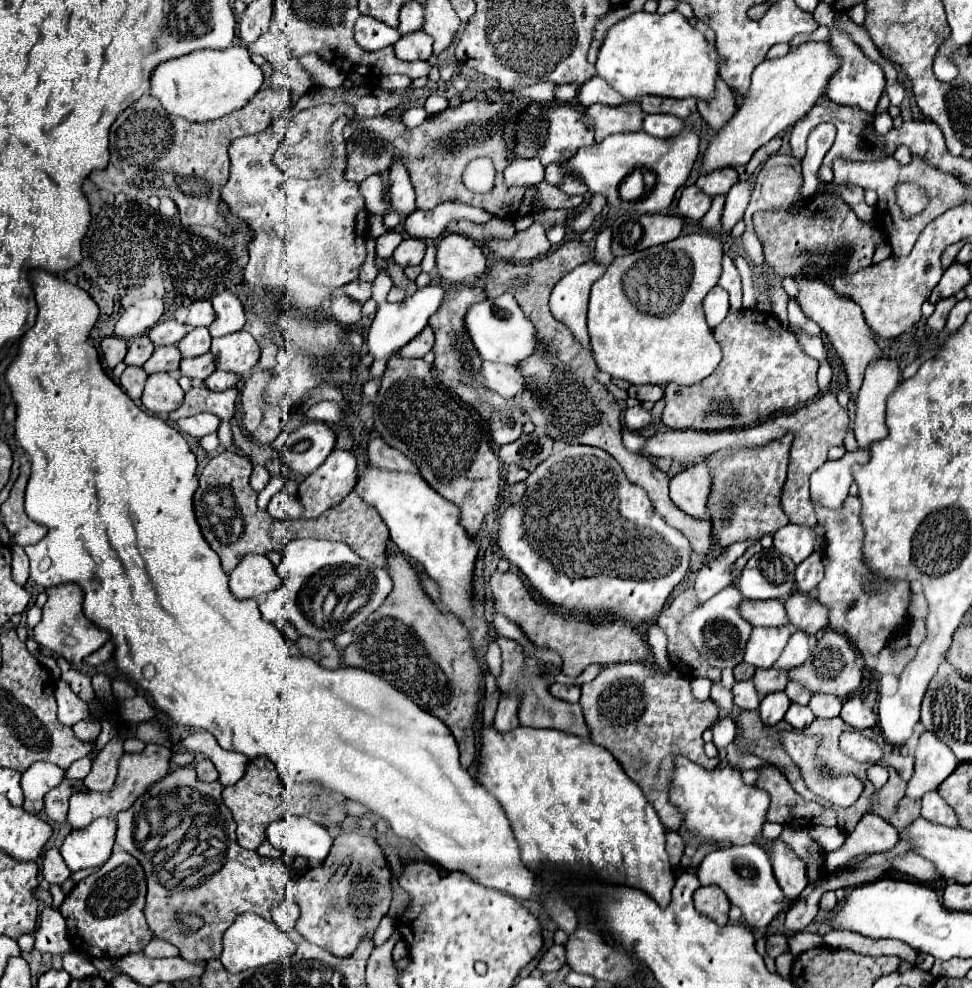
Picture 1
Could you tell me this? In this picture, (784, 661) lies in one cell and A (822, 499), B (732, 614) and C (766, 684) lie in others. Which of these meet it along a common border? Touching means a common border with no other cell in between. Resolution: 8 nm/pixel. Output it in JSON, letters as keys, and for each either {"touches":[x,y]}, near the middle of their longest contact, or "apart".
{"A":"apart","B":"apart","C":{"touches":[780,668]}}

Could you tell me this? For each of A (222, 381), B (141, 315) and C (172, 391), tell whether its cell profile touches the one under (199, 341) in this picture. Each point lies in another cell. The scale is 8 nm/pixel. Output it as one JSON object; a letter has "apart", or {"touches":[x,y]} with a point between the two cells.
{"A":"apart","B":"apart","C":"apart"}

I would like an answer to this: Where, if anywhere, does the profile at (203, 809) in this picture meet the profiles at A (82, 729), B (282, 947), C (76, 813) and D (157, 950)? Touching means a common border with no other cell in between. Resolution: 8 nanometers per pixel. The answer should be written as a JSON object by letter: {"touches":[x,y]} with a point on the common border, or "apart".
{"A":"apart","B":{"touches":[234,921]},"C":{"touches":[141,795]},"D":{"touches":[170,943]}}

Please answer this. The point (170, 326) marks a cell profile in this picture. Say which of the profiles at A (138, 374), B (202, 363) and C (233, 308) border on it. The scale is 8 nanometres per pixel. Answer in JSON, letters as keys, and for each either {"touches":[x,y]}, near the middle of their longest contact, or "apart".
{"A":"apart","B":"apart","C":"apart"}

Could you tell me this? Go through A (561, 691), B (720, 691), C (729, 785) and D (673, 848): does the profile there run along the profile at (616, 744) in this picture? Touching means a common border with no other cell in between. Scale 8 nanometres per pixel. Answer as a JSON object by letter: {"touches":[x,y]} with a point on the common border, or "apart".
{"A":{"touches":[580,694]},"B":{"touches":[716,705]},"C":{"touches":[696,762]},"D":{"touches":[673,830]}}

